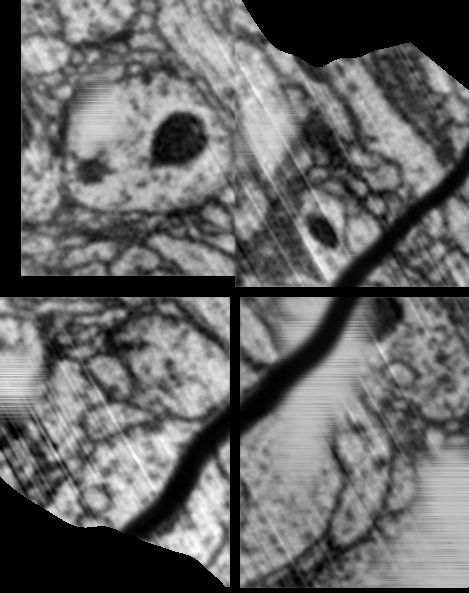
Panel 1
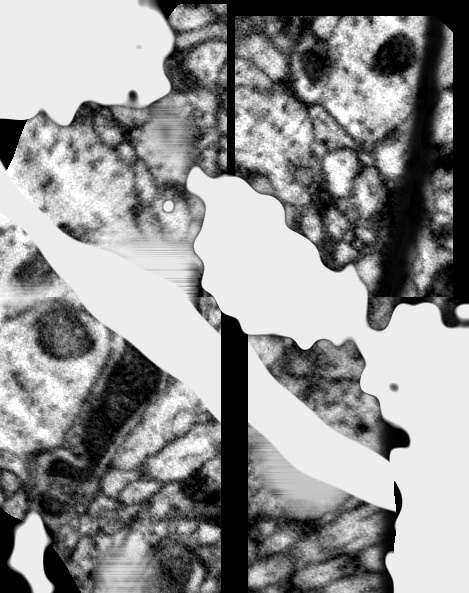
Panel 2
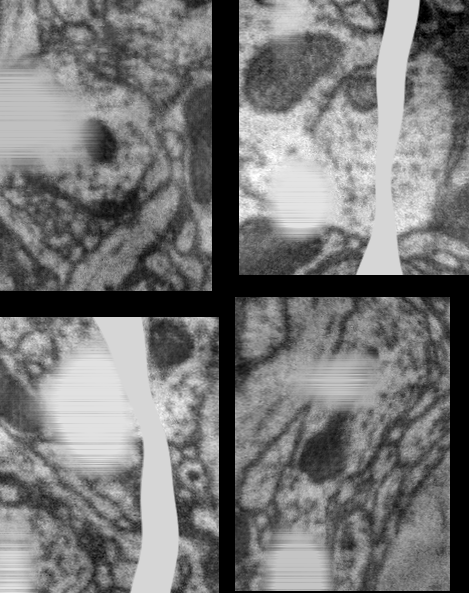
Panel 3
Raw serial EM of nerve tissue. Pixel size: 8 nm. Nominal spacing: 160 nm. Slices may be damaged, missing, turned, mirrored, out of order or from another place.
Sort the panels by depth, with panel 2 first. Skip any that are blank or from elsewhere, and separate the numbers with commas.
2, 3, 1

